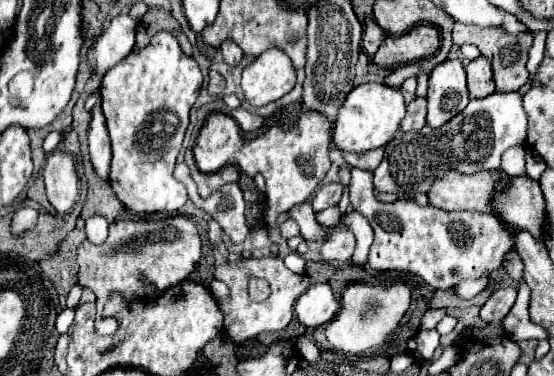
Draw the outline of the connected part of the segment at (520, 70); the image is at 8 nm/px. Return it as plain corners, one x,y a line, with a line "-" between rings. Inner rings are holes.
454,24
452,40
454,40
454,44
456,42
474,44
482,52
482,56
486,56
490,60
492,70
494,70
494,84
496,84
498,94
518,90
520,86
524,86
530,80
530,72
526,70
526,62
528,62
528,50
532,46
532,34
520,34
518,38
514,38
514,36
502,34
502,30
498,30
498,28
478,28
478,26

